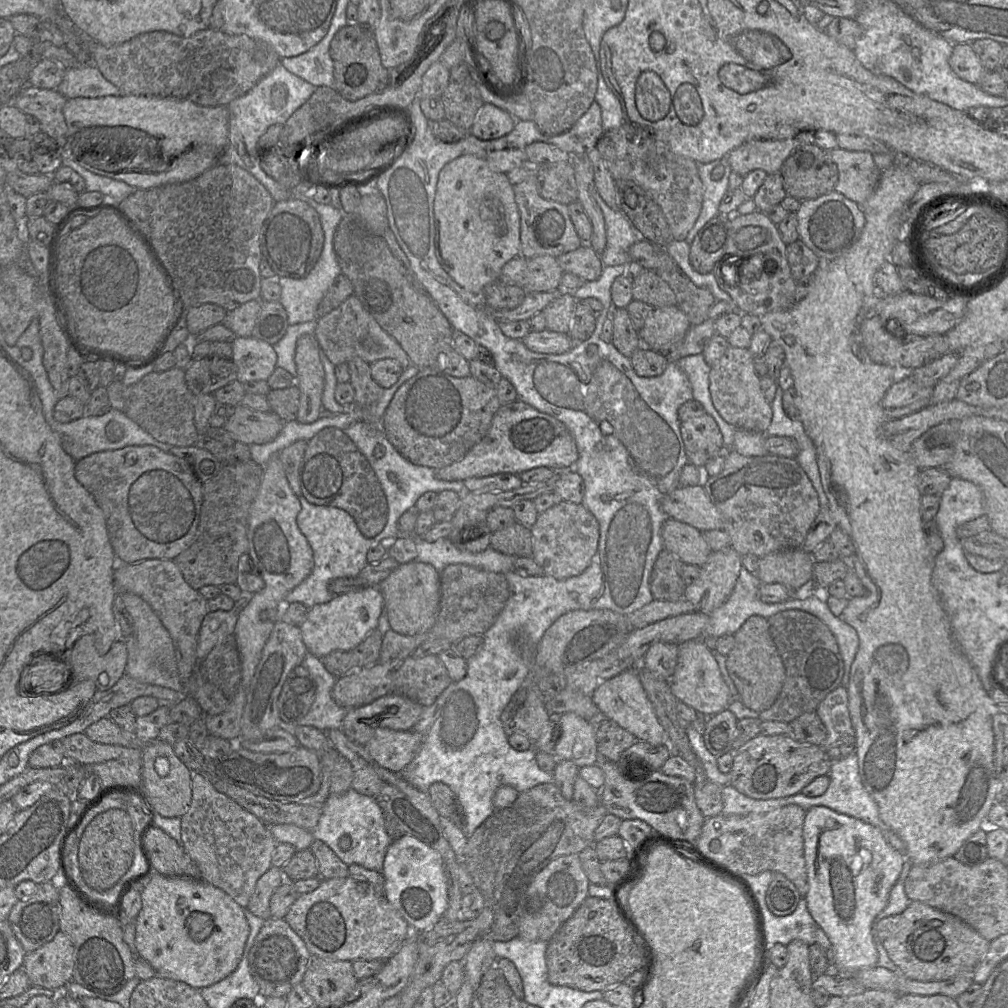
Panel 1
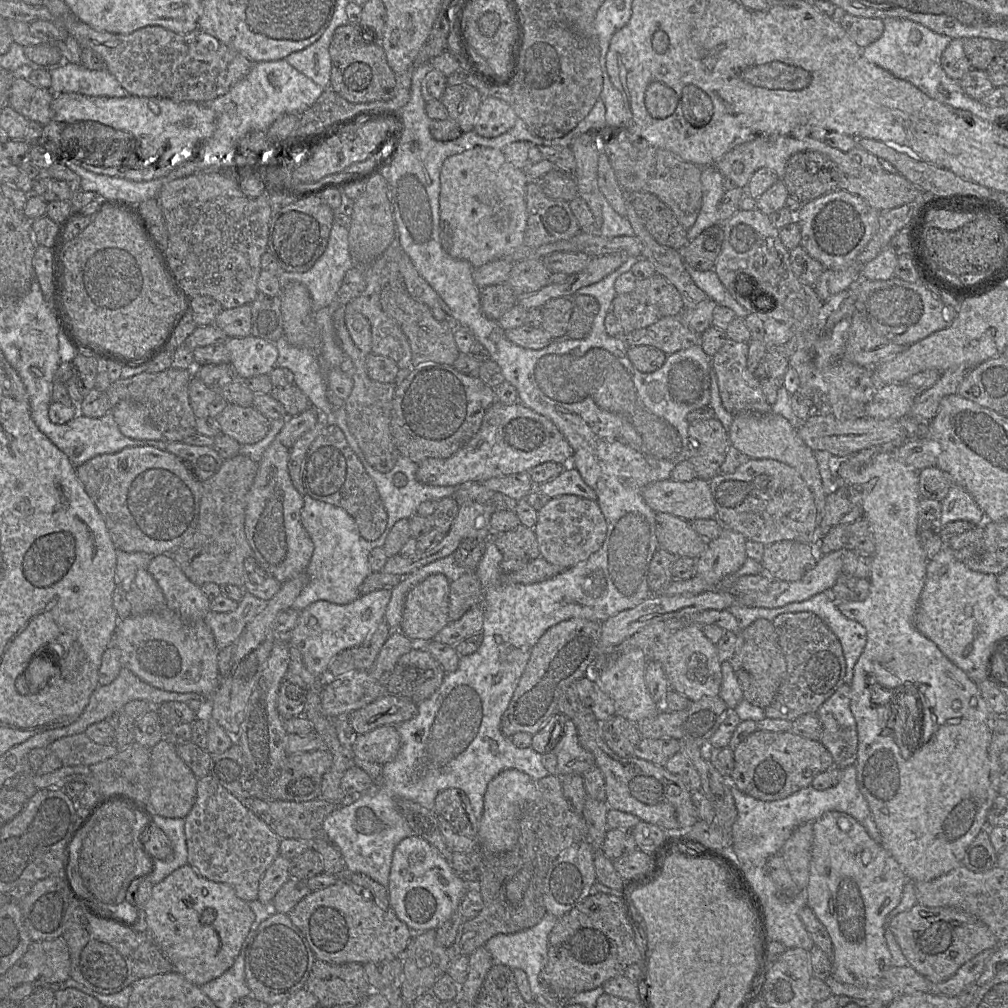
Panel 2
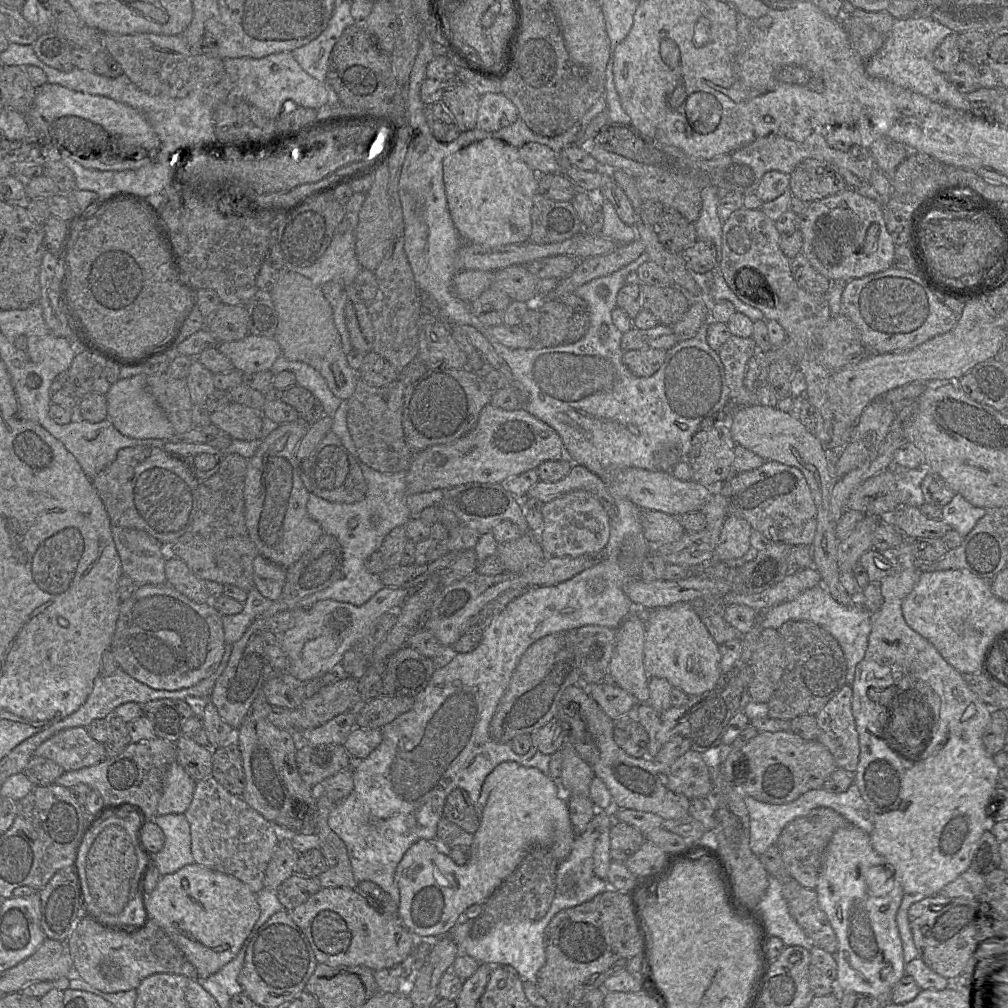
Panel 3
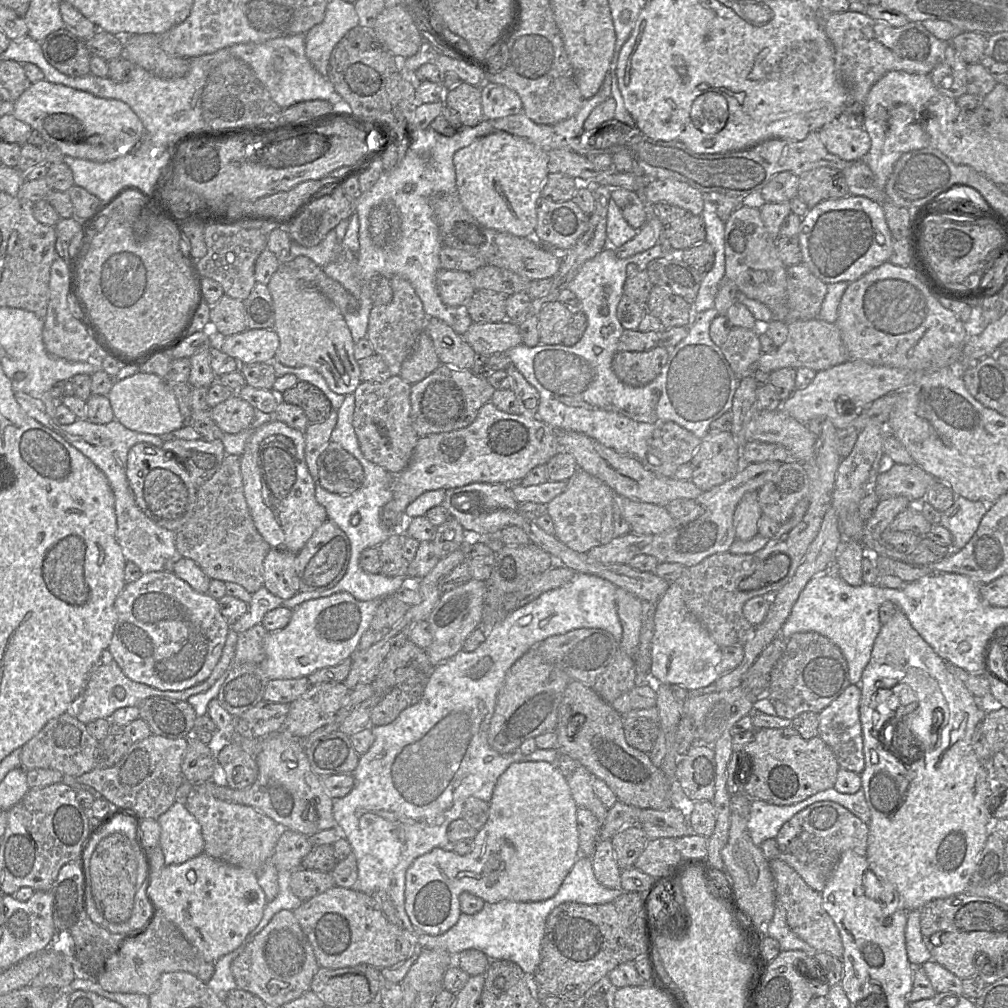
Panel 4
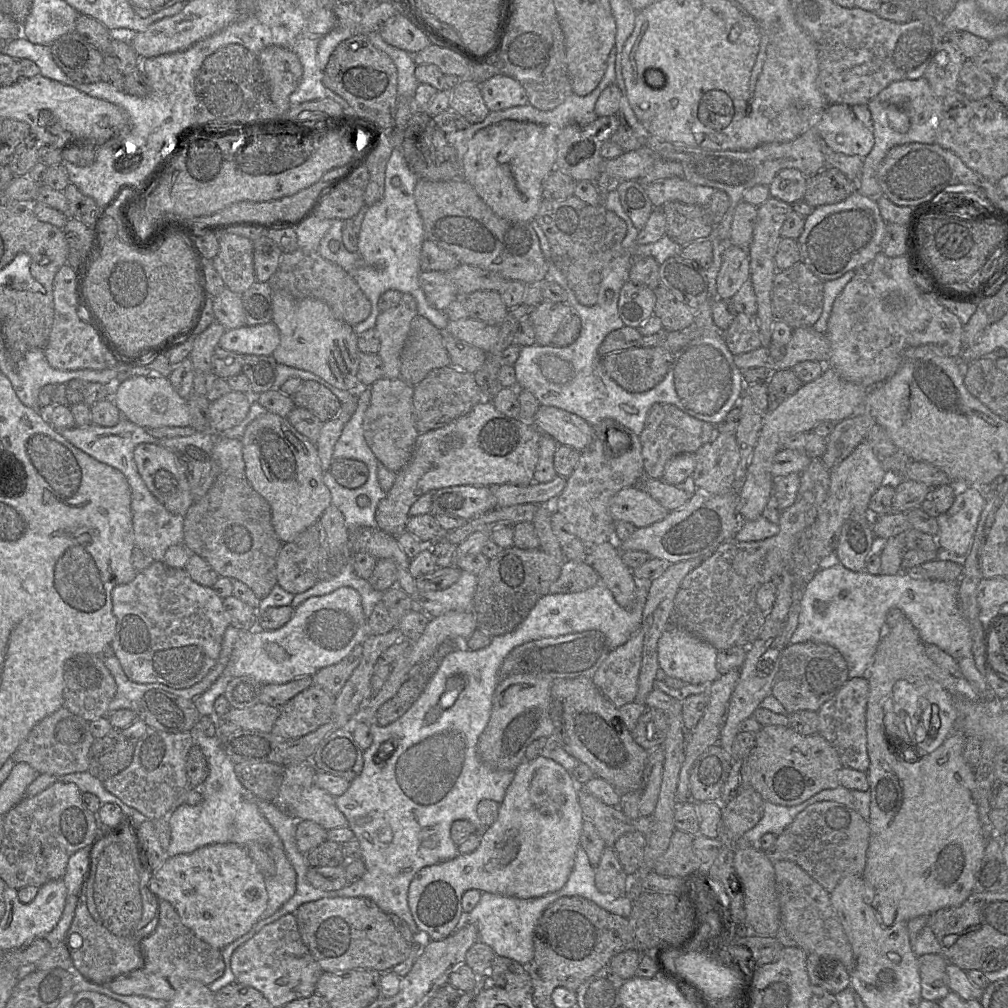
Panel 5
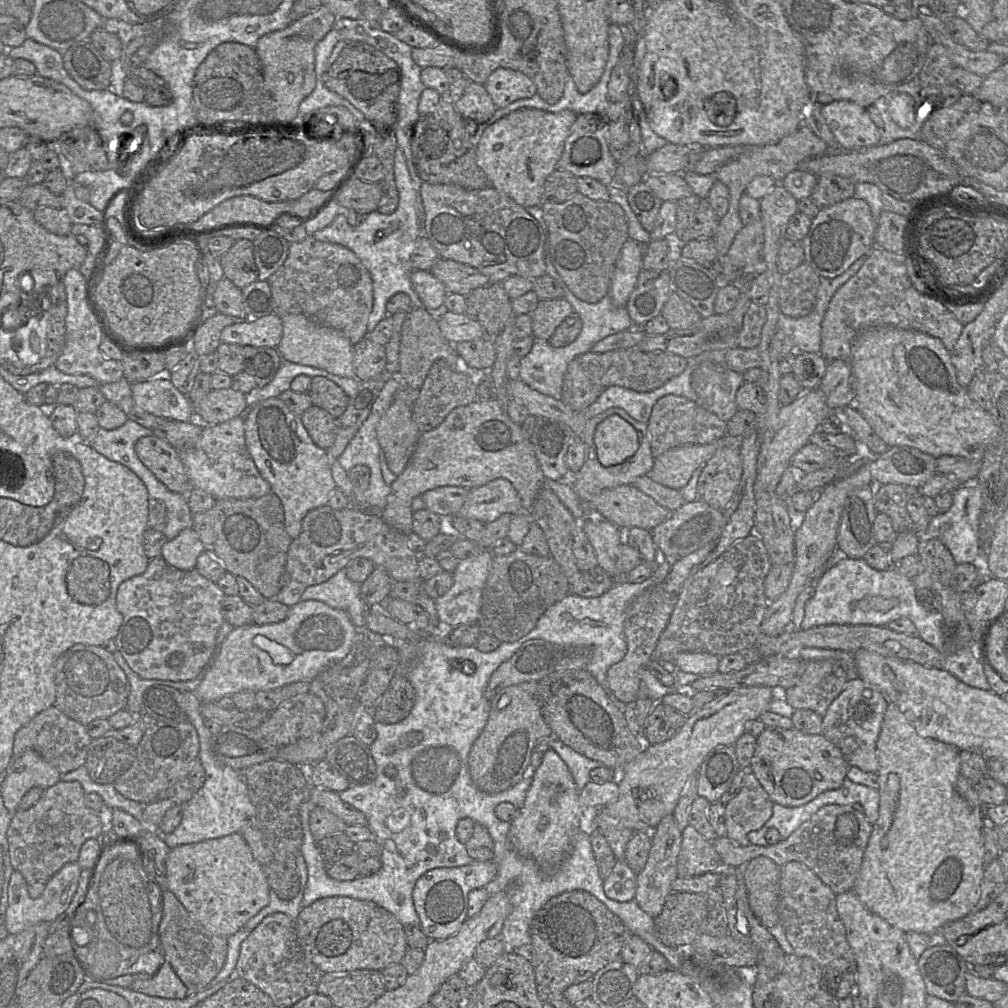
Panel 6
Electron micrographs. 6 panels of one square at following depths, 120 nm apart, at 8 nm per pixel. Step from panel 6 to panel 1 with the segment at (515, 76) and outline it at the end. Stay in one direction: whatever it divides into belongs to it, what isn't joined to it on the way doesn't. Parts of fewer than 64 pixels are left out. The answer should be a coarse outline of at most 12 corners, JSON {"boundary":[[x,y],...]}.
{"boundary":[[484,103],[469,132],[480,140],[509,134],[516,119]]}

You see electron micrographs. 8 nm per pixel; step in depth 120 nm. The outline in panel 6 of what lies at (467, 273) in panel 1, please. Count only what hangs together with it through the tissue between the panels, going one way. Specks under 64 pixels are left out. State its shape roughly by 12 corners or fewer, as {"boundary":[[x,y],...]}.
{"boundary":[[517,109],[484,130],[477,165],[541,206],[577,114]]}

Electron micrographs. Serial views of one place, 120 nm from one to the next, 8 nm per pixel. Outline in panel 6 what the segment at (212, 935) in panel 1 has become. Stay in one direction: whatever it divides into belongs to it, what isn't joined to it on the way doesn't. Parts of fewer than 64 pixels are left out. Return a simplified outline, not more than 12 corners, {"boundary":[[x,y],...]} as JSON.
{"boundary":[[239,832],[170,849],[163,885],[227,938],[270,901]]}

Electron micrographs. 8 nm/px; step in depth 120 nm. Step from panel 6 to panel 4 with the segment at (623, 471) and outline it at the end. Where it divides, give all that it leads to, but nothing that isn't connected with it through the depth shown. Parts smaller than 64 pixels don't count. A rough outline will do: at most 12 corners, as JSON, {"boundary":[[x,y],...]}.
{"boundary":[[578,468],[546,504],[554,536],[581,553],[614,538],[615,496]]}

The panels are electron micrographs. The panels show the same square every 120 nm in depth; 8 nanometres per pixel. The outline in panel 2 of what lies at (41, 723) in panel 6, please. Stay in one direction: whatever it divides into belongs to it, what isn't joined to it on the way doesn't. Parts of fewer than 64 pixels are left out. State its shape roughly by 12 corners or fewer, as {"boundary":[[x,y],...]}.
{"boundary":[[85,733],[49,748],[64,766],[97,764],[119,752]]}

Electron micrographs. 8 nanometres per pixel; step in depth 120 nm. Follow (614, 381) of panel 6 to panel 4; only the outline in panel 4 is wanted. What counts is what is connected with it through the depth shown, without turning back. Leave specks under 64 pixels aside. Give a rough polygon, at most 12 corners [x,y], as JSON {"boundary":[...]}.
{"boundary":[[670,348],[618,351],[616,376],[632,387],[652,382]]}

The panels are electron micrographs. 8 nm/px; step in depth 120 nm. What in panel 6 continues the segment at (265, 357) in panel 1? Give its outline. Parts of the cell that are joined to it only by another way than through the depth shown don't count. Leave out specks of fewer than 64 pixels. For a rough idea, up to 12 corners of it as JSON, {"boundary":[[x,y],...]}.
{"boundary":[[274,312],[225,327],[221,342],[277,348],[283,334]]}

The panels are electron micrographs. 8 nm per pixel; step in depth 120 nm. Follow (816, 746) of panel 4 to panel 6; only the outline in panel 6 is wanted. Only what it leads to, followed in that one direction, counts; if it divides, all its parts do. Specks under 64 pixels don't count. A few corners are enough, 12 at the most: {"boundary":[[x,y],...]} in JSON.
{"boundary":[[766,727],[749,770],[774,803],[839,788],[849,767],[822,734]]}

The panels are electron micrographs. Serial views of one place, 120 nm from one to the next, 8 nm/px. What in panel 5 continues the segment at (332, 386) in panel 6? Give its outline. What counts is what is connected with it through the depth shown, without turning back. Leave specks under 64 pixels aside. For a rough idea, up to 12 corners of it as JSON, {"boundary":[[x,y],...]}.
{"boundary":[[314,380],[291,398],[322,423],[335,418],[340,400]]}

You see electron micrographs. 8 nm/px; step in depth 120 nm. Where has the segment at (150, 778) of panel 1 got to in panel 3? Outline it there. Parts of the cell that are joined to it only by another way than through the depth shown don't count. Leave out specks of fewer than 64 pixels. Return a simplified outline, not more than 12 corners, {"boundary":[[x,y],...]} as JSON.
{"boundary":[[178,762],[165,776],[157,815],[184,814],[196,782]]}

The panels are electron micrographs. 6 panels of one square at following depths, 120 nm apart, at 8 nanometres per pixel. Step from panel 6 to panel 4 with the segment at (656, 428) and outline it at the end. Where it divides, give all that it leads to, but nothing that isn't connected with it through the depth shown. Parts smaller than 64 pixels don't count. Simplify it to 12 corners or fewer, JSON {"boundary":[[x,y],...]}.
{"boundary":[[675,422],[652,433],[640,460],[673,477],[701,439]]}

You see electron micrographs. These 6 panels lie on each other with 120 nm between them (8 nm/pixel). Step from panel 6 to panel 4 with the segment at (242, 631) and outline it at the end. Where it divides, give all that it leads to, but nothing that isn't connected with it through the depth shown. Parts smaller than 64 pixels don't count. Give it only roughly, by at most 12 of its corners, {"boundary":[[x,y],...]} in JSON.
{"boundary":[[381,600],[305,601],[268,632],[269,680],[308,677],[356,654]]}

